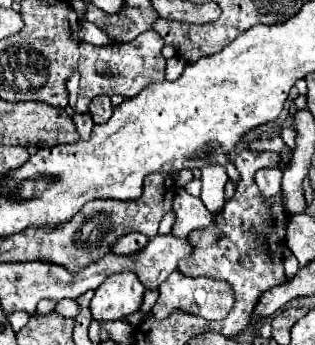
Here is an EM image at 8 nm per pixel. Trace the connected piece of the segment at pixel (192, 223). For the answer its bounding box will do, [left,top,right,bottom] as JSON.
[172,188,216,238]

